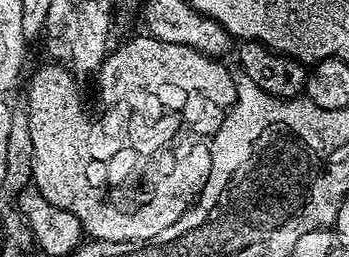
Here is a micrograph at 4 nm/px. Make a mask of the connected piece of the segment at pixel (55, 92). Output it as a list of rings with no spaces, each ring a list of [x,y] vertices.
[[[149,35],[132,37],[125,45],[120,45],[117,49],[115,46],[109,52],[98,70],[98,78],[100,77],[98,107],[120,105],[120,103],[142,103],[144,89],[148,87],[156,87],[156,95],[168,101],[172,83],[178,83],[186,95],[196,95],[196,159],[150,159],[148,157],[148,161],[144,159],[144,171],[132,171],[134,175],[132,183],[118,183],[118,187],[122,185],[122,191],[118,189],[114,195],[106,195],[106,191],[88,183],[90,171],[84,171],[90,163],[88,145],[86,145],[88,128],[72,129],[72,104],[76,101],[76,85],[72,82],[73,74],[60,63],[47,63],[48,65],[42,66],[28,81],[28,106],[26,106],[30,123],[30,139],[34,139],[32,181],[38,192],[56,207],[74,215],[81,224],[83,232],[97,241],[145,241],[154,239],[154,235],[166,231],[166,227],[174,227],[174,223],[182,219],[184,212],[200,196],[200,187],[204,184],[210,167],[208,150],[212,144],[212,136],[224,122],[228,108],[236,102],[236,77],[223,65],[224,63],[223,60],[207,57],[190,47],[164,43]]]

